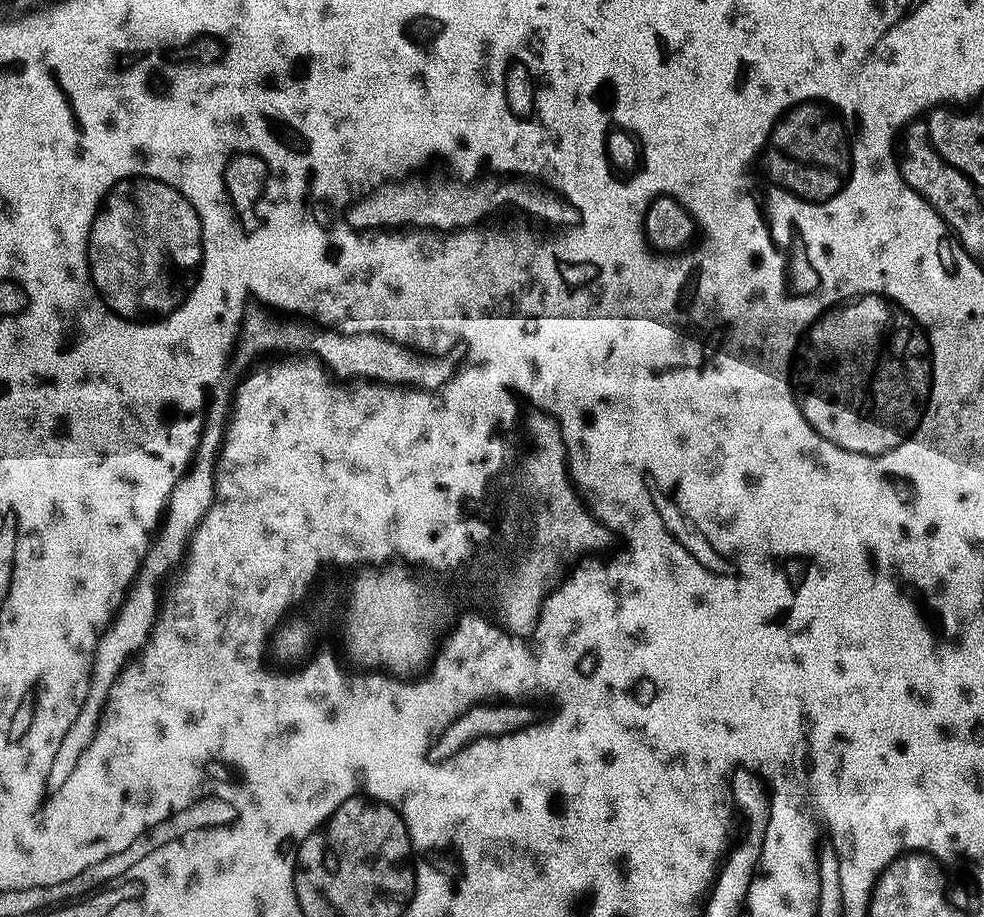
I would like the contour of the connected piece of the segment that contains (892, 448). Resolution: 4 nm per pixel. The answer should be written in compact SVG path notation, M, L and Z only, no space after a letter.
M844 292L844 296L836 296L832 304L824 304L800 332L796 332L796 340L792 340L792 352L788 352L788 368L784 368L784 384L788 384L788 396L792 396L792 404L796 404L796 412L800 412L800 420L804 420L804 428L816 436L816 440L824 440L824 444L832 444L836 452L848 452L848 456L864 456L864 460L884 460L884 456L892 456L892 452L900 452L904 444L912 444L916 436L920 436L920 428L924 428L924 420L928 420L928 412L932 412L932 396L936 396L936 344L932 344L932 328L904 304L904 300L896 300L892 292Z

